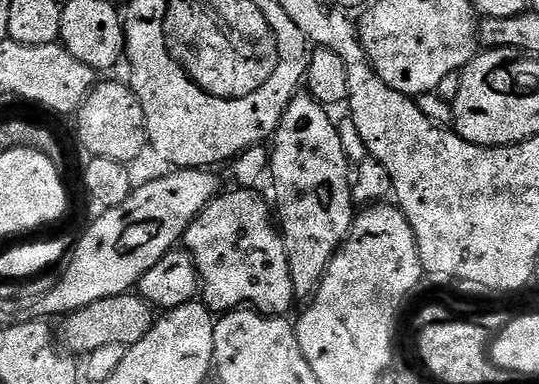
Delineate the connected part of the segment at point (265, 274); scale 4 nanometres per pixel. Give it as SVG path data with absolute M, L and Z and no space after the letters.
M234 188L231 194L219 193L192 220L186 230L184 249L194 261L198 273L201 301L215 315L229 314L231 310L249 308L271 316L289 315L290 305L295 305L294 285L288 272L288 252L284 248L279 227L272 217L272 206L250 188Z

